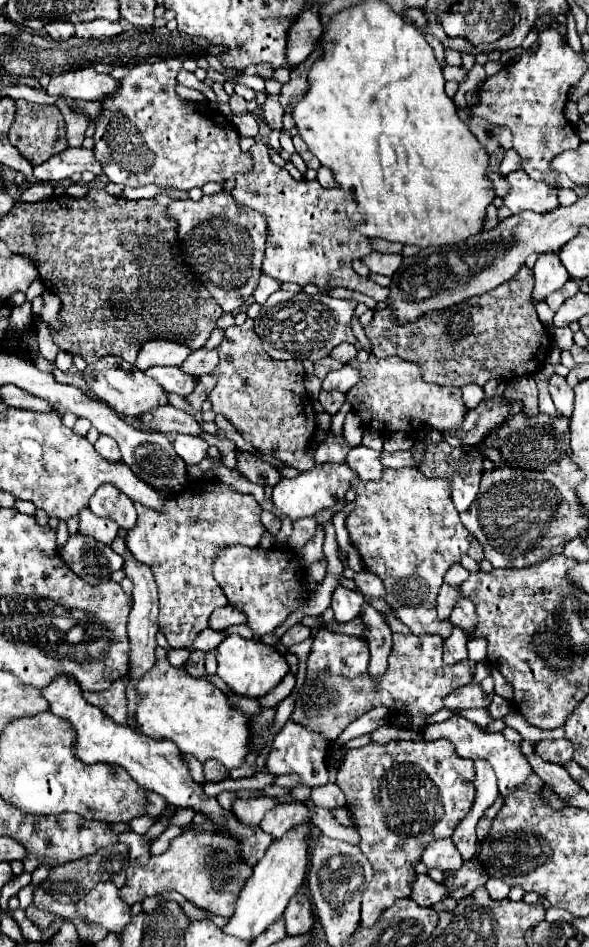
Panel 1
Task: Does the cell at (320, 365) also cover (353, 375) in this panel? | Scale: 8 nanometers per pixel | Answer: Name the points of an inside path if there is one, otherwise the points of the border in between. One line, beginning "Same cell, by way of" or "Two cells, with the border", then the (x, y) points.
Two cells, with the border (322, 381), (327, 377), (327, 374), (329, 374), (329, 372), (332, 372), (333, 370), (340, 370), (344, 365)

